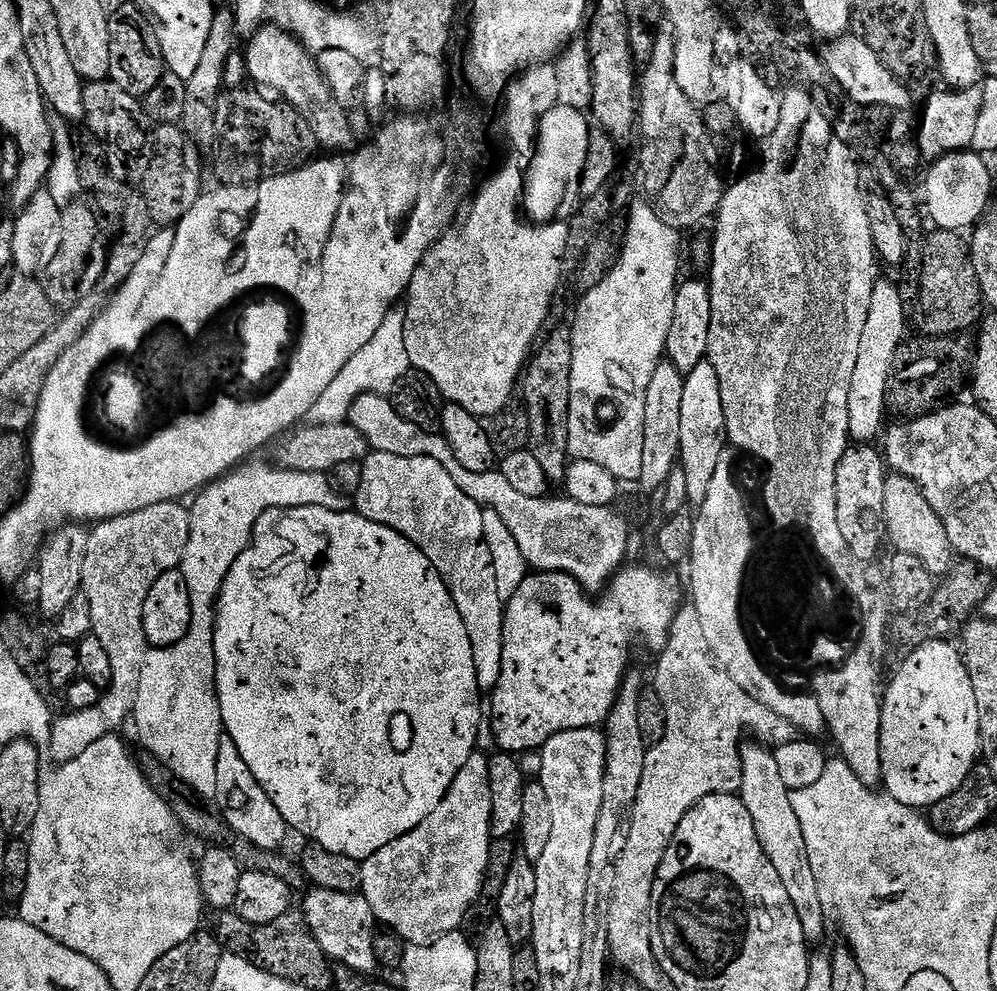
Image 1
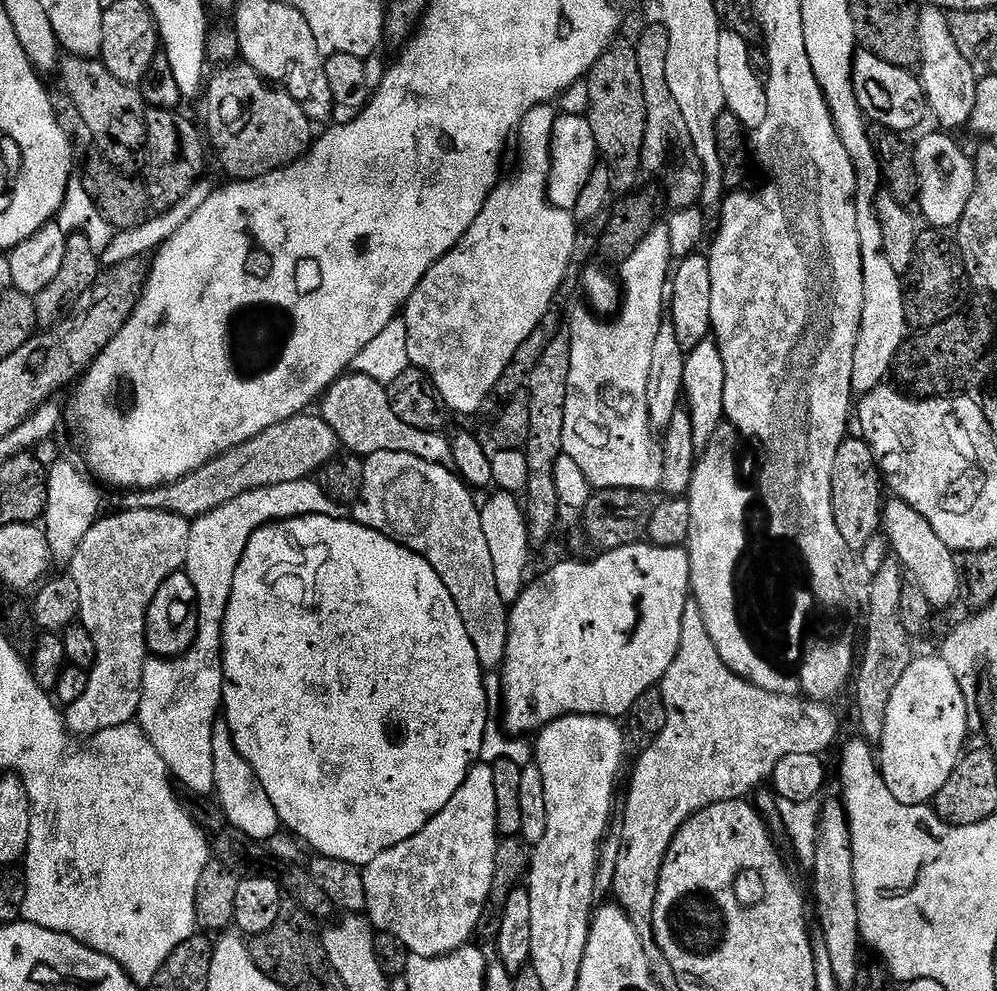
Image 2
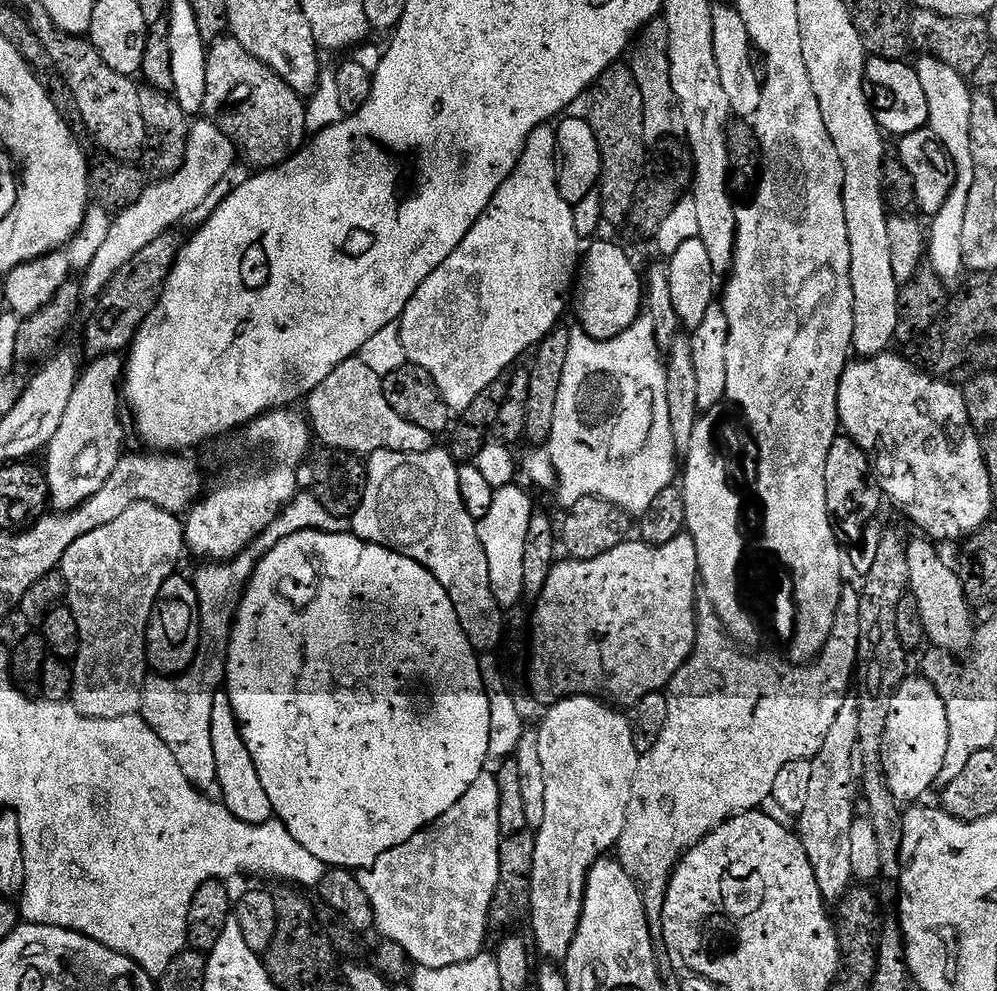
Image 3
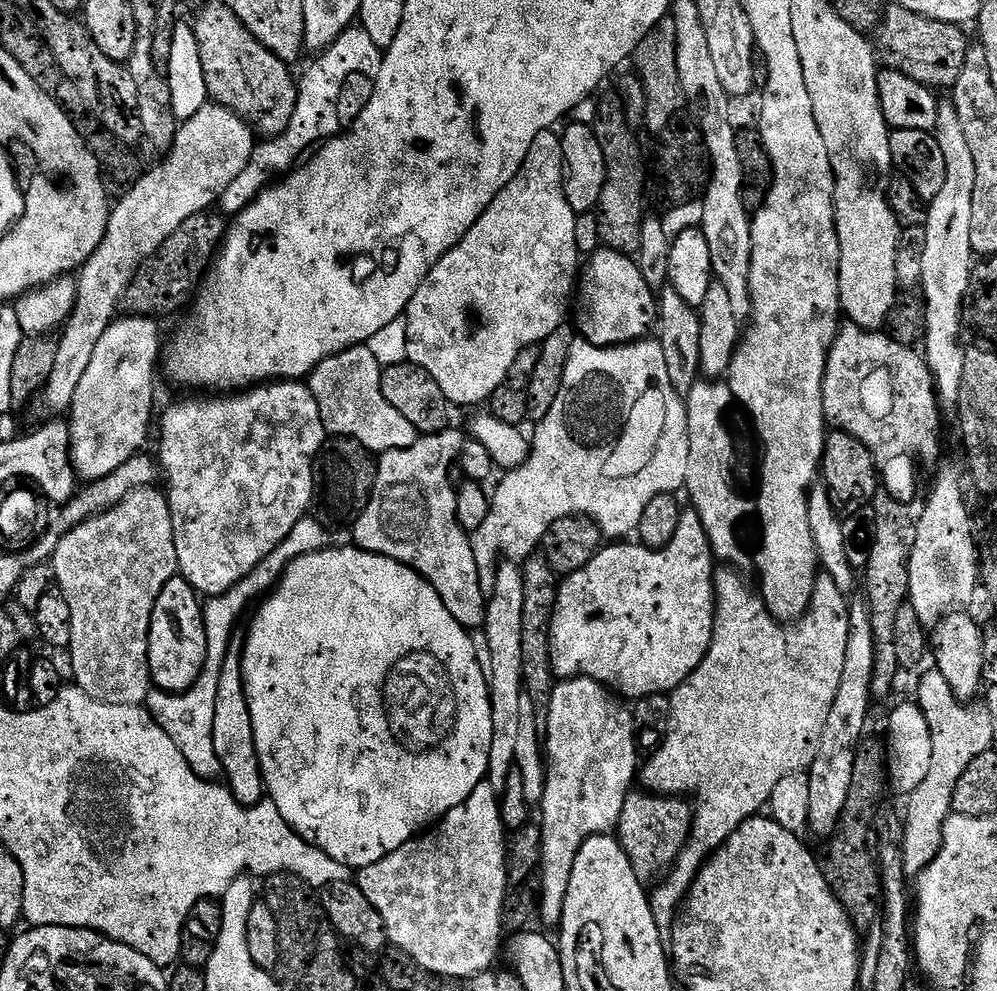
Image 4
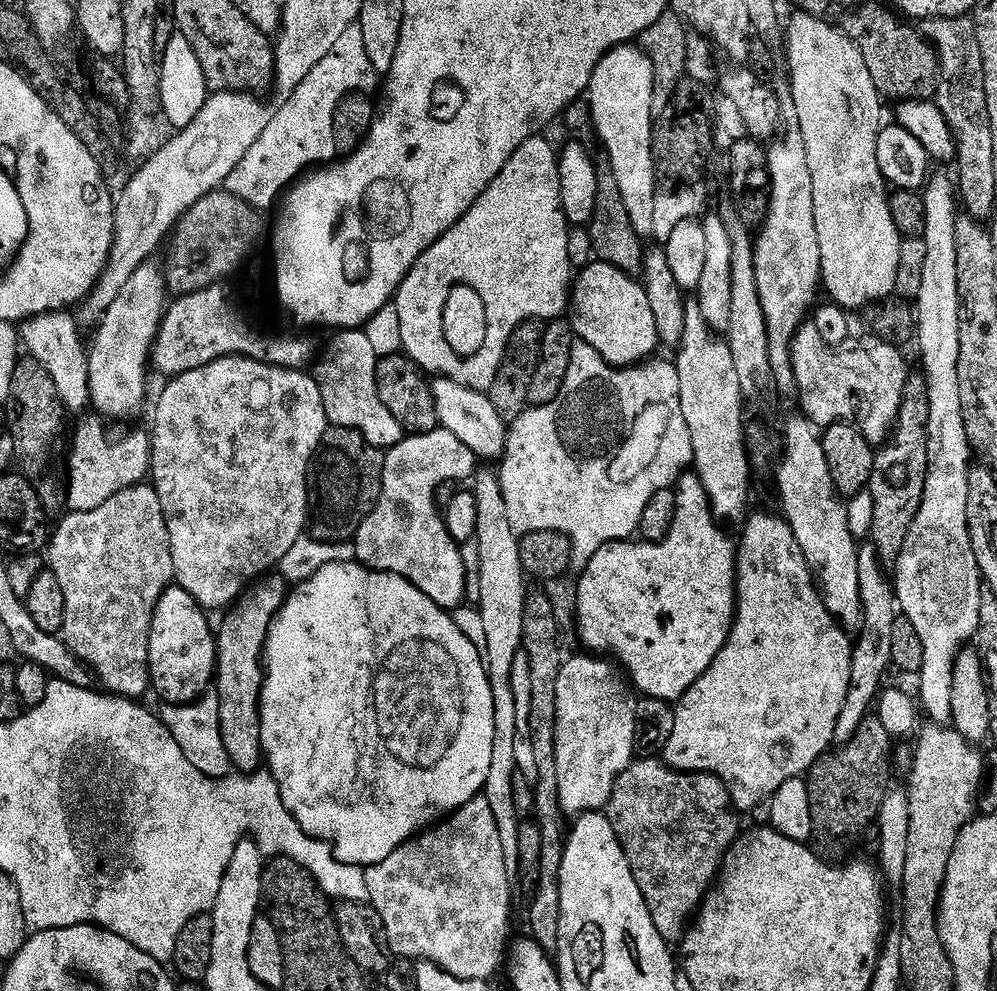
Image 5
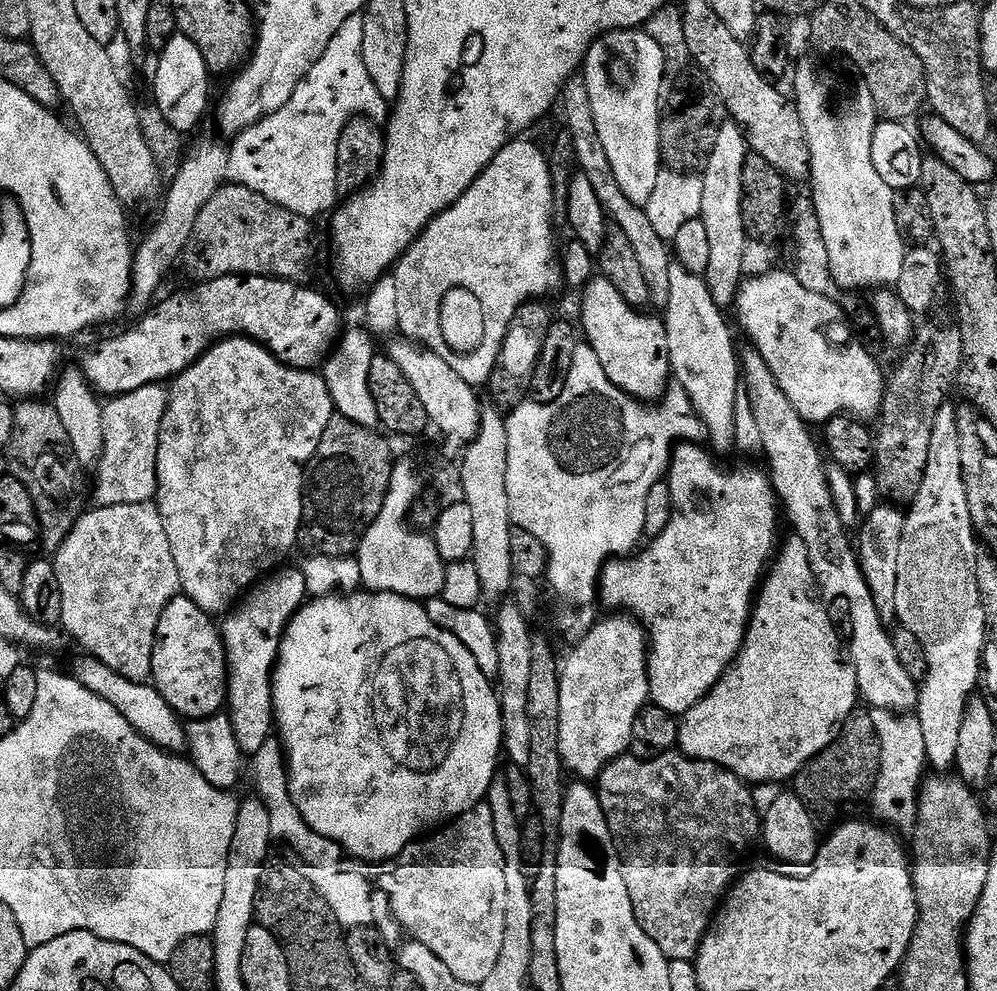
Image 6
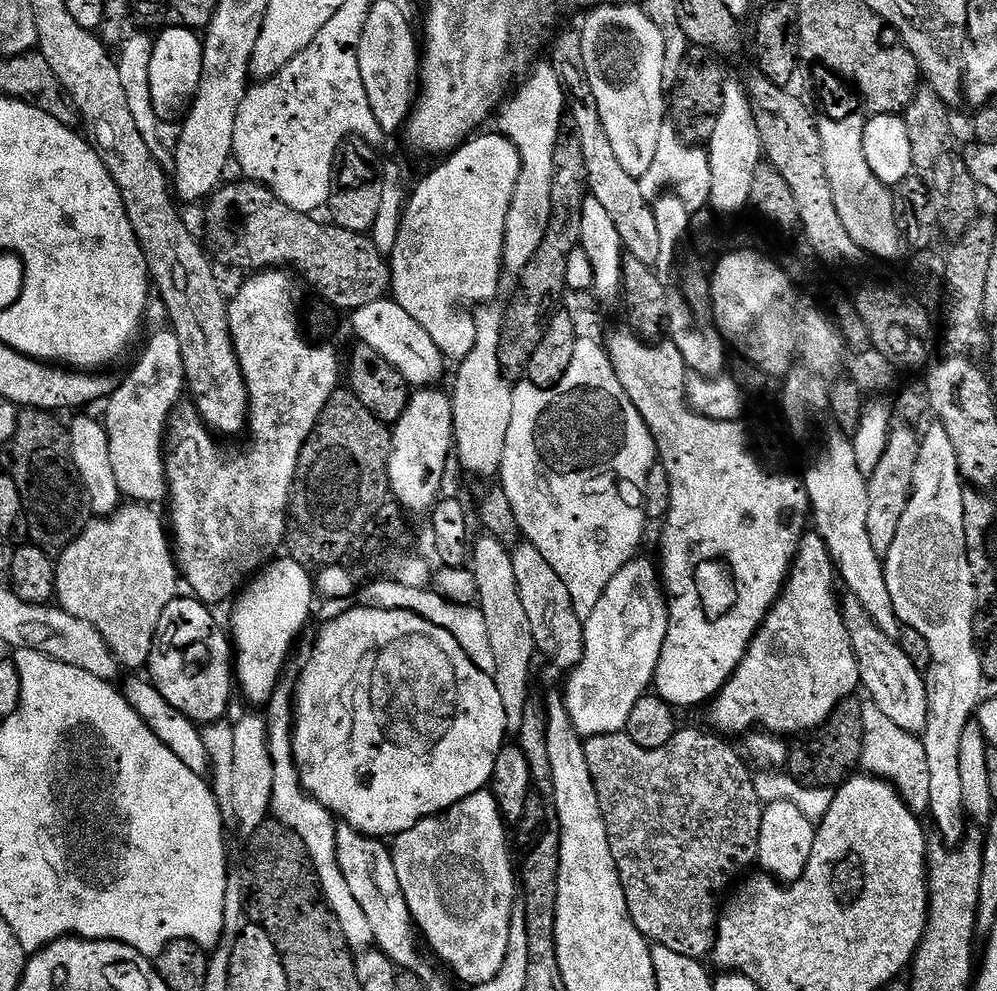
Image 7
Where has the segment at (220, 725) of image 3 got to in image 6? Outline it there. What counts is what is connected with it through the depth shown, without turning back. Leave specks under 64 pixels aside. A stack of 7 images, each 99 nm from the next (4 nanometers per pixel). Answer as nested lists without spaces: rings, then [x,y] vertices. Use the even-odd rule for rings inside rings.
[[[277,567],[256,581],[242,599],[223,617],[222,639],[228,655],[228,699],[226,714],[232,719],[234,738],[241,753],[254,754],[274,732],[272,674],[280,657],[280,639],[288,622],[304,607],[309,595],[306,578],[299,567]]]

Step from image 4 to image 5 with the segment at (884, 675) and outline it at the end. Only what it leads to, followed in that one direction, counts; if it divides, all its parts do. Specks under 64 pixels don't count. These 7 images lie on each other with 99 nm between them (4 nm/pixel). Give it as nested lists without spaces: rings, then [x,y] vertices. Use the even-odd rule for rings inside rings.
[[[909,375],[905,383],[904,400],[897,414],[895,427],[892,428],[886,443],[877,451],[874,458],[874,474],[866,489],[872,495],[872,540],[871,545],[885,566],[895,565],[902,554],[906,534],[914,522],[924,497],[924,487],[928,477],[928,381],[923,375]]]

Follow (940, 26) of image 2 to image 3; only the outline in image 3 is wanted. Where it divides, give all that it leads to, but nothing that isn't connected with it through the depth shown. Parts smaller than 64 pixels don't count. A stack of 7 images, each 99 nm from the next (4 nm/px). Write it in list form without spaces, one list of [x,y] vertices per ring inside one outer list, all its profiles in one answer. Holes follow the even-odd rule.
[[[924,54],[914,67],[918,82],[926,94],[928,123],[926,127],[942,142],[954,169],[952,189],[946,206],[931,217],[930,231],[927,233],[927,259],[930,267],[945,282],[951,282],[959,272],[965,271],[962,262],[962,226],[966,223],[966,202],[970,198],[970,186],[974,186],[974,154],[970,143],[970,102],[973,89],[968,88],[969,81],[958,70],[944,64],[940,57]]]

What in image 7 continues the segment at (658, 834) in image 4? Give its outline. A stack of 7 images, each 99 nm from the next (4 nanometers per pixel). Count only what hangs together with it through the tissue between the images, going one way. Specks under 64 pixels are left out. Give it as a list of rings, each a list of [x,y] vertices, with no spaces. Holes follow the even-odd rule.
[[[681,727],[670,738],[670,742],[666,742],[666,746],[662,746],[658,750],[646,750],[635,744],[626,734],[597,736],[589,739],[584,745],[586,762],[590,766],[590,778],[594,782],[594,790],[598,790],[598,806],[602,806],[602,818],[606,822],[610,854],[614,854],[614,862],[618,866],[622,890],[626,894],[626,906],[634,926],[644,935],[644,939],[653,945],[666,950],[674,950],[674,954],[682,954],[686,958],[698,961],[703,961],[704,955],[707,952],[709,955],[715,949],[716,925],[722,915],[722,905],[725,903],[726,893],[749,871],[747,868],[751,864],[757,863],[760,855],[758,842],[760,841],[762,814],[764,813],[760,795],[756,793],[754,772],[751,772],[744,765],[743,758],[730,745],[722,741],[725,739],[719,738],[711,731],[708,732],[699,732],[696,728]]]

